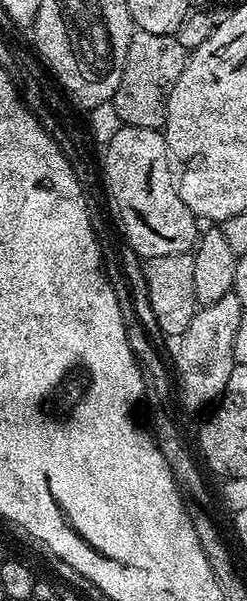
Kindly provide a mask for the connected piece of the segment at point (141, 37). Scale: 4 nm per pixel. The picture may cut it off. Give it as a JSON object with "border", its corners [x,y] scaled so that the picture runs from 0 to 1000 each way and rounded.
{"border":[[[547,48],[518,73],[502,120],[457,160],[457,173],[486,200],[514,210],[656,216],[672,206],[672,168],[745,120],[761,85],[700,57],[636,57]]]}

